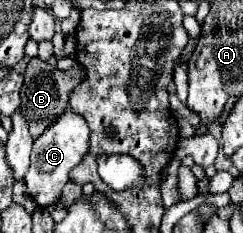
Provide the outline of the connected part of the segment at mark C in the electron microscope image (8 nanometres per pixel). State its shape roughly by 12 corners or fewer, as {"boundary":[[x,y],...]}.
{"boundary":[[65,110],[33,142],[27,192],[55,204],[89,152],[89,126]]}

